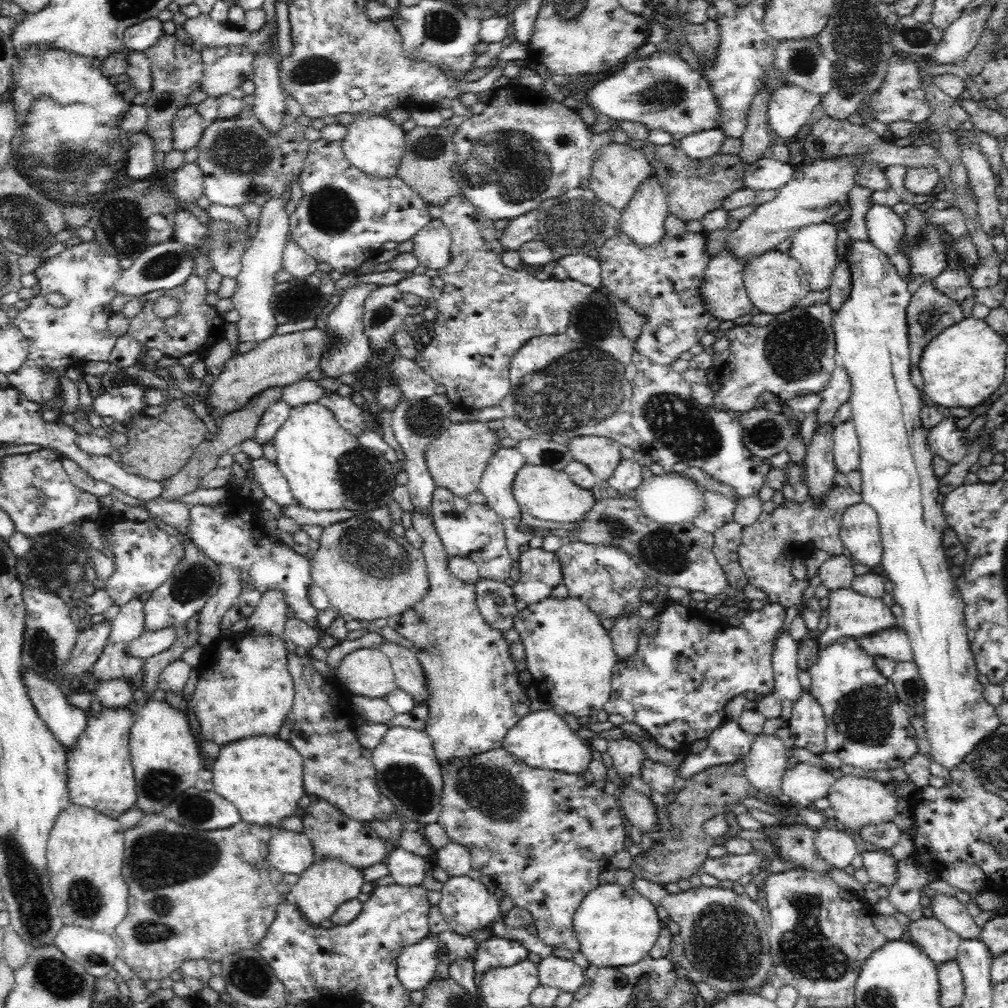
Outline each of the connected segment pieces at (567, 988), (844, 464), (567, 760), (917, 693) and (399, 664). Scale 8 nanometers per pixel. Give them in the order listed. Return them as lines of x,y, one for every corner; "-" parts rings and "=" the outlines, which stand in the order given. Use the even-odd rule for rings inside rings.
551,955
542,959
537,965
539,981
542,986
574,994
584,984
584,969
574,964
573,960
=
850,418
833,428
831,444
838,472
856,471
859,468
860,447
853,420
=
536,710
526,714
506,734
501,747
532,768
567,772
571,775
584,774
593,760
593,749
586,738
581,739
564,719
550,710
=
912,660
897,662
895,672
890,678
897,692
898,699
908,707
925,702
925,687
918,665
=
384,641
378,649
386,654
392,663
397,688
408,692
414,698
416,706
428,701
429,686
422,665
416,657
417,652
388,641

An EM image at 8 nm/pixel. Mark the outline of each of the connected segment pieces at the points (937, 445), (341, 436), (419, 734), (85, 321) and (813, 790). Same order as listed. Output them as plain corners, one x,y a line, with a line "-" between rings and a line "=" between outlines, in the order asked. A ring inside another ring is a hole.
946,415
940,424
929,429
927,443
934,455
944,458
951,465
956,464
964,458
968,445
964,441
964,429
961,430
955,425
956,418
=
310,403
291,408
288,420
273,438
277,450
275,463
280,473
287,479
293,500
308,510
374,510
394,502
392,492
396,488
396,476
392,463
382,453
362,446
358,436
344,430
333,412
320,403
=
390,727
384,739
374,748
373,765
377,769
376,783
388,797
402,822
428,825
436,823
443,810
443,771
437,760
434,744
425,731
406,727
=
83,242
77,246
66,247
58,256
46,260
36,268
35,276
38,278
40,292
38,295
24,304
25,309
19,311
17,316
11,320
28,340
28,356
24,364
7,375
8,386
19,390
28,400
36,403
52,403
55,398
55,390
60,385
60,376
64,375
70,368
81,367
88,361
109,362
109,358
118,338
108,331
108,319
115,311
112,309
112,300
116,296
114,282
118,281
123,274
120,268
120,260
116,256
109,256
102,247
96,243
-
58,292
68,303
63,307
54,307
46,301
45,296
=
797,762
785,770
781,791
785,803
793,808
811,808
818,798
824,798
835,781
830,770
805,762

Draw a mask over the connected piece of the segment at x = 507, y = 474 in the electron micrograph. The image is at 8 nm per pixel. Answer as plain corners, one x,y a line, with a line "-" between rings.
516,446
498,448
486,464
479,490
484,494
488,508
500,519
520,518
520,505
512,494
512,483
524,465
524,457

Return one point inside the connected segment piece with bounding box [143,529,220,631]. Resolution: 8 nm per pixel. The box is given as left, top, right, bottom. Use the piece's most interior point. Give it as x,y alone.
196,577

